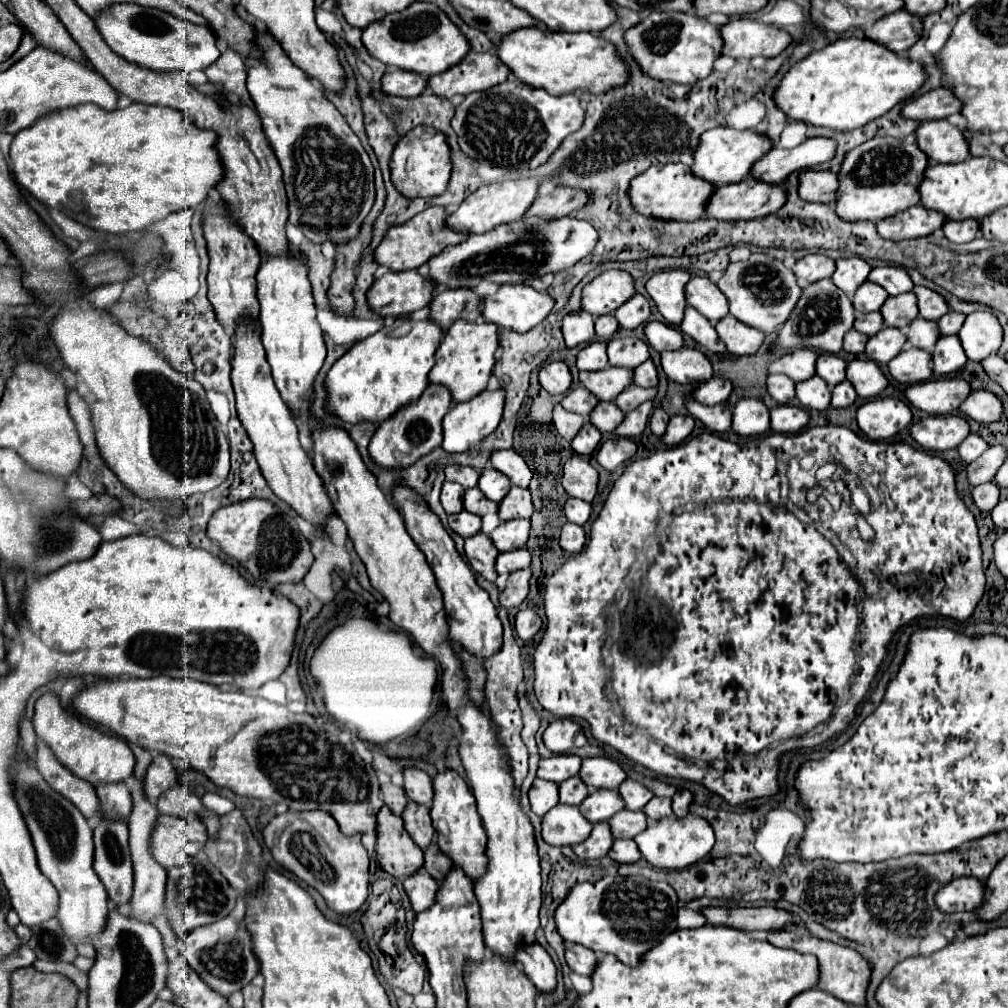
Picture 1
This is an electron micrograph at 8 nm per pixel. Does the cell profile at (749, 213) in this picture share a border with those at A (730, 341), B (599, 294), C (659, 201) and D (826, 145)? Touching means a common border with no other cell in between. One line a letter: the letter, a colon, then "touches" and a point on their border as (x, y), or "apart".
A: apart
B: apart
C: touches (707, 202)
D: touches (762, 180)

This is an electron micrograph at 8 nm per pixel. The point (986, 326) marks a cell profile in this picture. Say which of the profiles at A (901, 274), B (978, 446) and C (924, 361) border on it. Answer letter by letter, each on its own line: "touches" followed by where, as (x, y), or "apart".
A: apart
B: apart
C: apart

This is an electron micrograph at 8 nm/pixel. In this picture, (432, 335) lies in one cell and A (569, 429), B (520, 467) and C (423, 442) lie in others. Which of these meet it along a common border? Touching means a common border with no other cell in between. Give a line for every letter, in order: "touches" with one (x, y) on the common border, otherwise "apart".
A: apart
B: apart
C: touches (404, 405)

